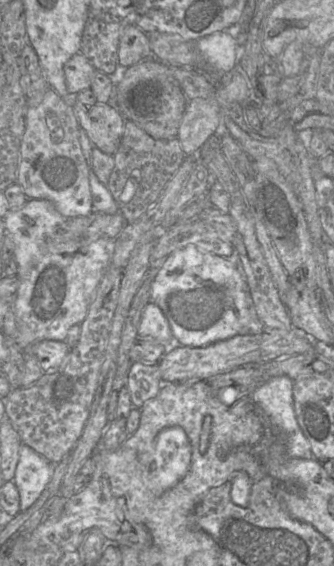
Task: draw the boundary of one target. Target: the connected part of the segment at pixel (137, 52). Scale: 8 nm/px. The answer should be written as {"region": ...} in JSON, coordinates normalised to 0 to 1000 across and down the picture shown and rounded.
{"region":[[[404,44],[374,46],[359,64],[353,88],[359,120],[386,120],[452,99],[440,60]]]}

